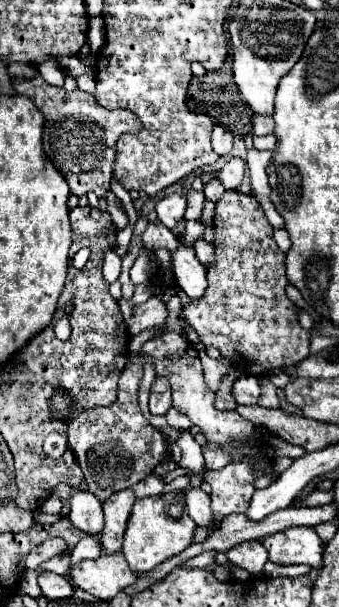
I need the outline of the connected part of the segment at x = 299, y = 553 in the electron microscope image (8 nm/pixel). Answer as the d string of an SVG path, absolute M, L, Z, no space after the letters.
M289 528L271 536L259 538L259 542L269 552L275 564L309 564L321 568L319 558L323 556L323 542L319 546L319 536L313 528Z

